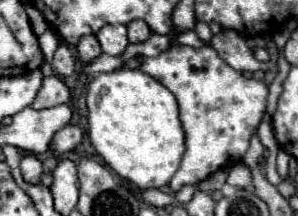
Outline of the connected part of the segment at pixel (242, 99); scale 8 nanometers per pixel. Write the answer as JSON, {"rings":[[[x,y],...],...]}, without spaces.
{"rings":[[[172,45],[158,57],[142,57],[140,69],[162,83],[176,97],[180,107],[186,151],[178,171],[168,183],[172,191],[184,185],[198,185],[218,169],[242,161],[248,151],[248,137],[258,129],[266,113],[266,81],[256,81],[234,71],[210,45],[200,49]]]}

